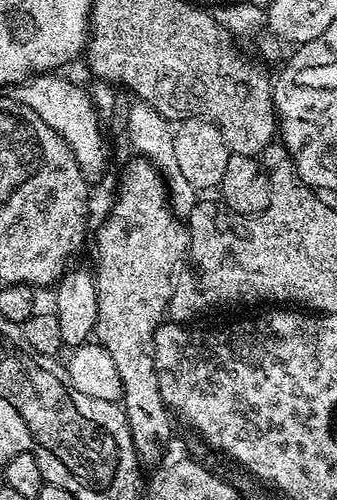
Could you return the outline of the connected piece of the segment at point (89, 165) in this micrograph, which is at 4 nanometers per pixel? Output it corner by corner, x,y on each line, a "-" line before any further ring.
56,73
33,75
19,88
18,98
21,104
34,109
50,129
54,129
70,145
78,161
78,169
89,185
96,185
104,179
104,170
108,167
108,151
104,148
104,135
100,132
100,119
97,104
87,95
83,86
76,86
70,80

